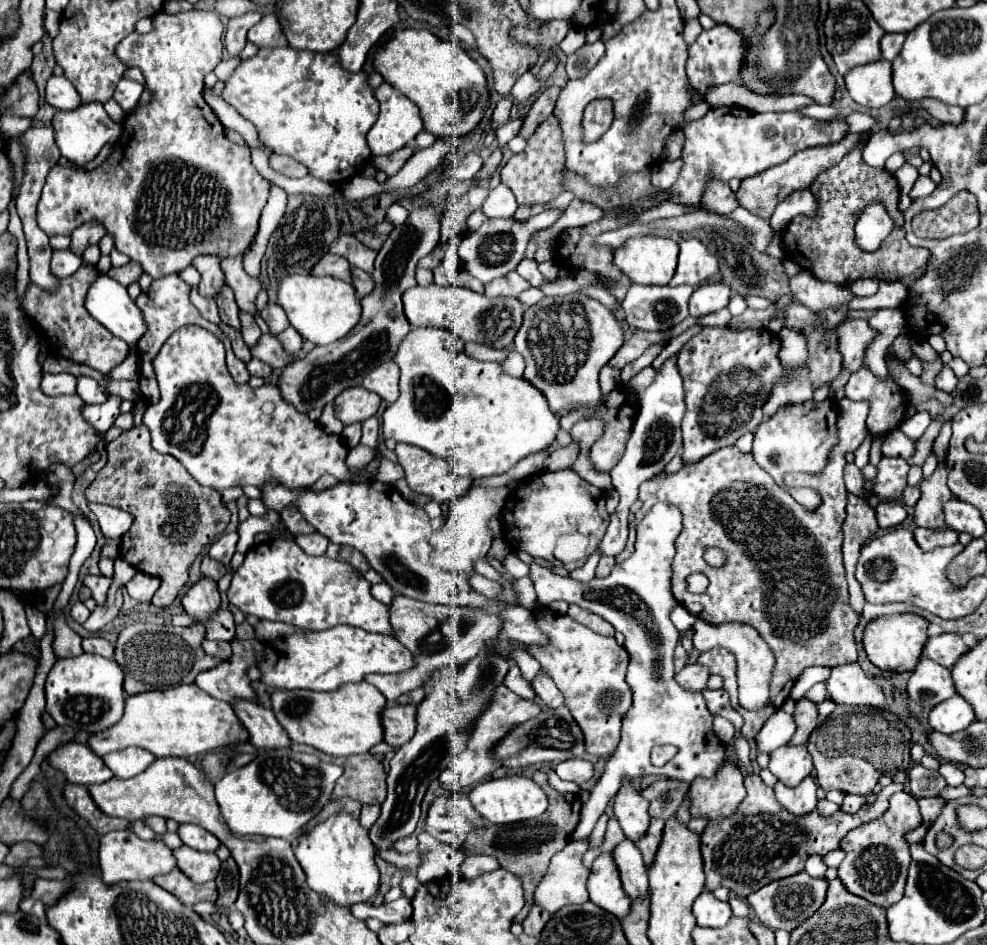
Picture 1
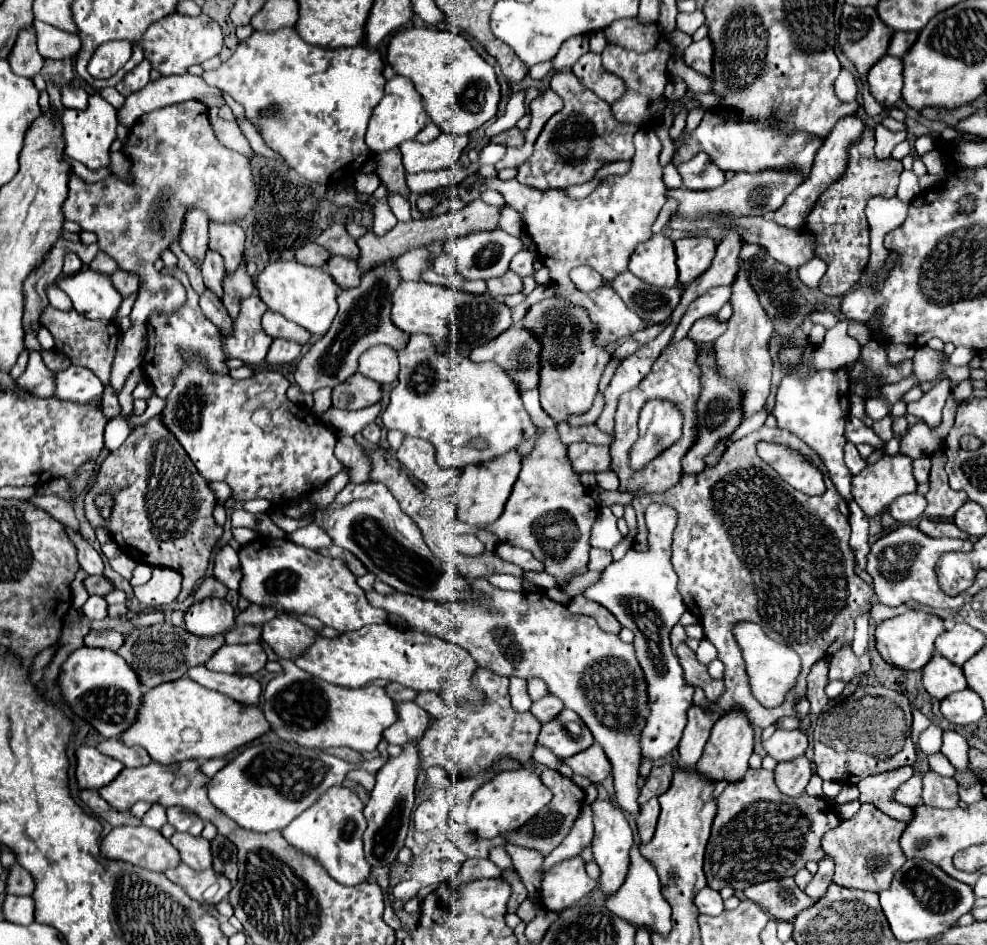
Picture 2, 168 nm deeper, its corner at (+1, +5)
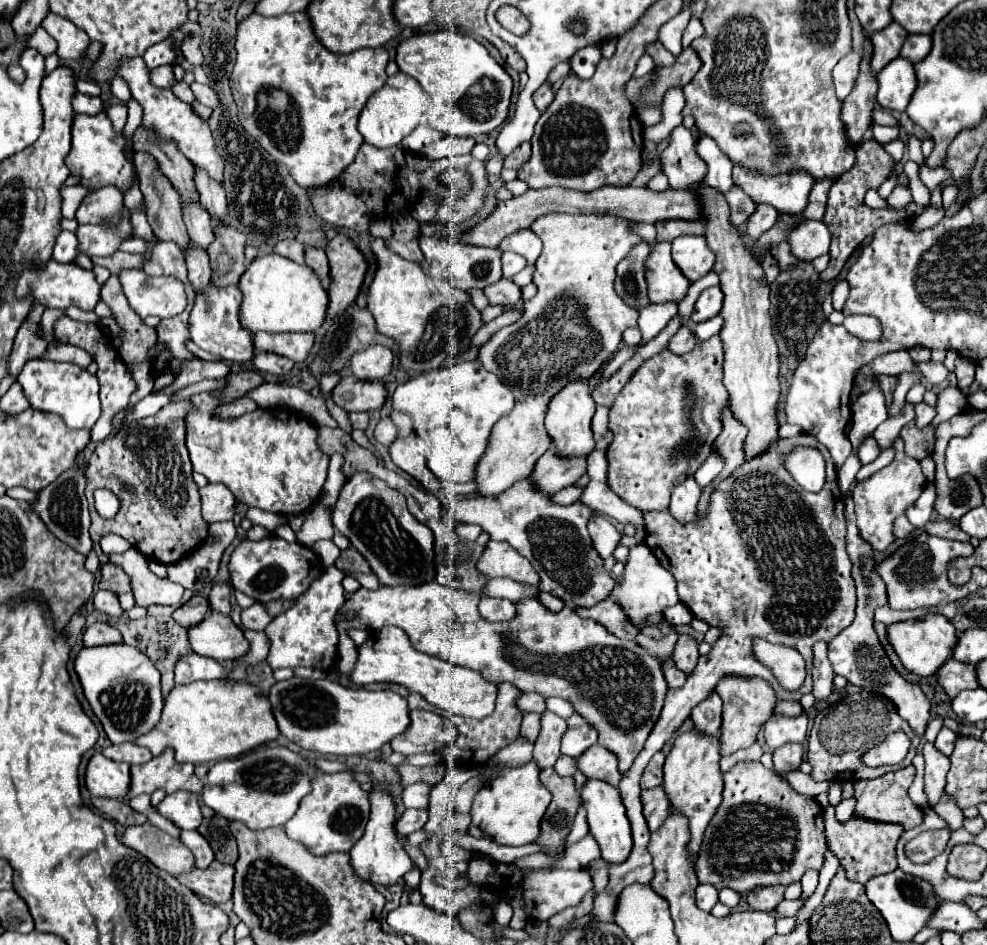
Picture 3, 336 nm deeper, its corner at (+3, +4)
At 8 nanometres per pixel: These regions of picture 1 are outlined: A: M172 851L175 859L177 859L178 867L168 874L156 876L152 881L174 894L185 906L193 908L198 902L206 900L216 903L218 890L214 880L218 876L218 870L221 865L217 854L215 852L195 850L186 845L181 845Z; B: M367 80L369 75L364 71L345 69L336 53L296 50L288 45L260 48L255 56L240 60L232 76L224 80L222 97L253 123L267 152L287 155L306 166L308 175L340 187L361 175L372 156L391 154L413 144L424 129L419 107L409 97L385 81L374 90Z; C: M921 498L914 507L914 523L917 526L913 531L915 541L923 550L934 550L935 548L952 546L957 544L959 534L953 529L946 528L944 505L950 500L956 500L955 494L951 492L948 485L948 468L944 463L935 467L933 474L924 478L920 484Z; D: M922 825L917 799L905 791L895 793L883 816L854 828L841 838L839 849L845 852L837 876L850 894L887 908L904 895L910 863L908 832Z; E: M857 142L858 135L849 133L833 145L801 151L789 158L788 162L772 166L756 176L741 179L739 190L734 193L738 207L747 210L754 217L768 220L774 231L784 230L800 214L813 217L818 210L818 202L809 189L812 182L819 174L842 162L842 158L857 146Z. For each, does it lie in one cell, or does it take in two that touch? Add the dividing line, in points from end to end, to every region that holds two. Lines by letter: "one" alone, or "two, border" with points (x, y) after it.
A: two, border (178, 866), (196, 883), (213, 881)
B: two, border (374, 90), (373, 93), (378, 102), (379, 110), (376, 120), (365, 137), (372, 155)
C: two, border (917, 527), (931, 528), (945, 528)
D: one
E: two, border (808, 189), (793, 191), (774, 208), (768, 220)

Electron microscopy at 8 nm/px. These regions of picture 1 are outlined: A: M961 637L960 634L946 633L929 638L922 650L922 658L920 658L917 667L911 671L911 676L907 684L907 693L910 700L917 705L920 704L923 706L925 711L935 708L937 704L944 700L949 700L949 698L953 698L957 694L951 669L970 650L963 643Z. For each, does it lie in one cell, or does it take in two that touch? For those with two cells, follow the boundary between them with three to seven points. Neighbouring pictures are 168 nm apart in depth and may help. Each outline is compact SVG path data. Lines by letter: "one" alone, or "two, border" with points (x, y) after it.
A: two, border (922, 657), (929, 657), (950, 669)

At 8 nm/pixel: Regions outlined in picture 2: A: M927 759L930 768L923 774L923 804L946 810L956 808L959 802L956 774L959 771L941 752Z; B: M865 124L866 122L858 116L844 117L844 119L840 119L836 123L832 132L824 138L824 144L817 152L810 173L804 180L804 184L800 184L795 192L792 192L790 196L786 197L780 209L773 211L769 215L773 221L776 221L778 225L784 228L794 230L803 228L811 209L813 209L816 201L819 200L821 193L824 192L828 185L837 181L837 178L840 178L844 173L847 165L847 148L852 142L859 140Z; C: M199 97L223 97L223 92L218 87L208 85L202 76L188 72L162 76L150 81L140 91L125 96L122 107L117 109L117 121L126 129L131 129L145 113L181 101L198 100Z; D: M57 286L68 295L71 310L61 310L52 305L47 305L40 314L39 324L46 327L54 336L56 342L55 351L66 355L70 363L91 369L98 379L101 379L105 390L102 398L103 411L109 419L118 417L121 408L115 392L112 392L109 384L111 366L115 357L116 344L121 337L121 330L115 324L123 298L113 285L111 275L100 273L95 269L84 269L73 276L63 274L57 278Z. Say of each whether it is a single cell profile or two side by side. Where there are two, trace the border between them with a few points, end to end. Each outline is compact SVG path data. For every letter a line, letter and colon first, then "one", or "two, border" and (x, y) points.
A: two, border (929, 769), (931, 768), (946, 777), (955, 777)
B: one
C: one
D: two, border (72, 308), (87, 318), (105, 319), (114, 322)

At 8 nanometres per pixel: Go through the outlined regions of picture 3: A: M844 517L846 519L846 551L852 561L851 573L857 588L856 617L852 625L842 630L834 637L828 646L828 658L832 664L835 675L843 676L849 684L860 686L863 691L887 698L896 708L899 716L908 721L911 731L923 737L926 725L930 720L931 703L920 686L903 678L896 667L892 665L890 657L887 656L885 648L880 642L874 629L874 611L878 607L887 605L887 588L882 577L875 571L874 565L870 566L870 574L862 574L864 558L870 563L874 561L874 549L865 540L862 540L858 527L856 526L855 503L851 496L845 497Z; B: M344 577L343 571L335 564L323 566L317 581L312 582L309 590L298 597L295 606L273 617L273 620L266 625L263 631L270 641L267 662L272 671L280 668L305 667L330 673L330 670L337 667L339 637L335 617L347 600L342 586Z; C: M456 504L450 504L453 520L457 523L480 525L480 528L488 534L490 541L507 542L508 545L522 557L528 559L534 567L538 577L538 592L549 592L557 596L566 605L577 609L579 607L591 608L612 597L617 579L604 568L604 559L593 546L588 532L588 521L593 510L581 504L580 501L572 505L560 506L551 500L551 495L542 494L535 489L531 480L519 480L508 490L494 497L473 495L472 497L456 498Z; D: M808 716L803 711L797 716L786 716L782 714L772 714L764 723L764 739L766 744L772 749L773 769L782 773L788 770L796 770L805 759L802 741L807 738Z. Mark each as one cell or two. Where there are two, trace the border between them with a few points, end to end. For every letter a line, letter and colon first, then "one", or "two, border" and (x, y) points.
A: one
B: one
C: one
D: two, border (801, 743), (798, 741), (787, 741), (772, 752)

